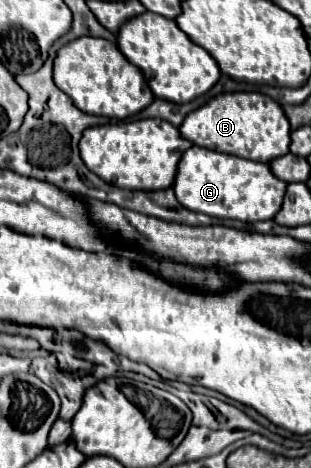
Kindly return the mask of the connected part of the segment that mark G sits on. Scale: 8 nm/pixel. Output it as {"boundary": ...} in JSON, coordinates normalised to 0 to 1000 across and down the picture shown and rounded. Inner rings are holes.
{"boundary":[[[621,310],[588,327],[556,395],[563,421],[595,447],[659,455],[678,464],[768,472],[878,468],[904,447],[916,404],[923,391],[891,382],[859,348],[775,340],[704,323],[672,323],[640,310]]]}

